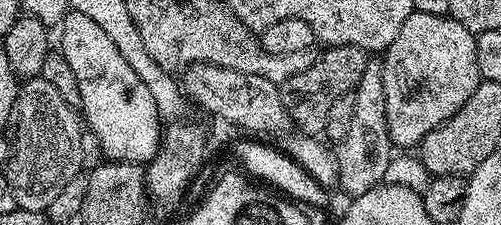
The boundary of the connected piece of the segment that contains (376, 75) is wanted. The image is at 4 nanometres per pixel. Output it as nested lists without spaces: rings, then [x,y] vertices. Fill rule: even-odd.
[[[367,59],[364,78],[360,78],[358,87],[353,91],[354,117],[352,118],[352,126],[348,126],[348,134],[344,134],[344,138],[337,141],[336,144],[338,182],[341,191],[346,191],[347,197],[350,198],[377,188],[385,181],[388,162],[392,155],[392,145],[386,125],[386,95],[384,94],[382,66],[381,59]]]

